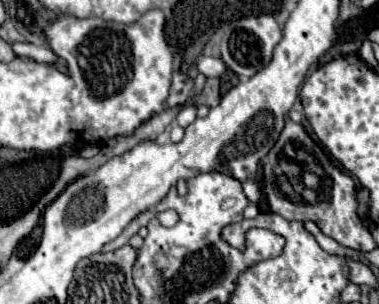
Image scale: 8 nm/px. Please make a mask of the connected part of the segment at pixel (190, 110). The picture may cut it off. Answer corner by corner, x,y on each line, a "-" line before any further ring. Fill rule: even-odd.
185,105
185,107
179,111
179,115
177,115
177,123
179,123
181,127
187,127
189,123
195,121
195,117
197,117
197,107
195,107
195,105

